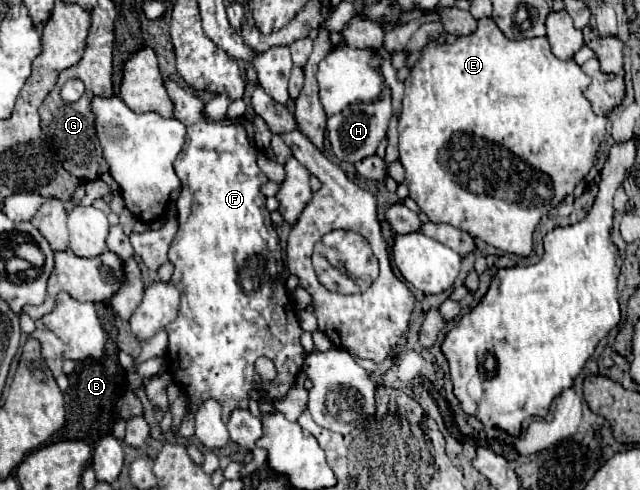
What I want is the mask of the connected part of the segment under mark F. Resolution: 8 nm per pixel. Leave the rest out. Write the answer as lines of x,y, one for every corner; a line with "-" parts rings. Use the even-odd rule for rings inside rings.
167,80
165,86
175,106
173,118
187,128
183,150
175,160
175,172
181,180
177,198
179,230
169,246
169,262
175,266
171,284
181,292
181,308
179,318
165,328
169,336
167,370
175,384
187,394
193,414
205,400
215,398
223,408
223,422
227,422
235,408
247,408
253,388
265,390
273,400
281,400
287,394
307,356
299,342
303,330
285,292
281,248
275,242
273,228
265,226
265,196
259,188
267,182
267,176
257,166
257,154
247,140
245,128
239,118
225,118
221,122
207,120
203,114
203,100
197,94
189,88
181,88
173,80
-
259,356
267,356
275,362
277,378
273,382
263,382
253,370

